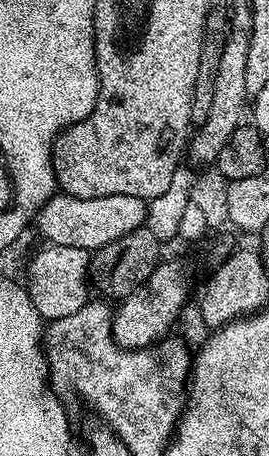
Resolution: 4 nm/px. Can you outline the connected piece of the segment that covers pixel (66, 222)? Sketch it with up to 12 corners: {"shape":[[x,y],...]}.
{"shape":[[56,192],[33,219],[44,243],[94,252],[147,221],[137,196]]}

